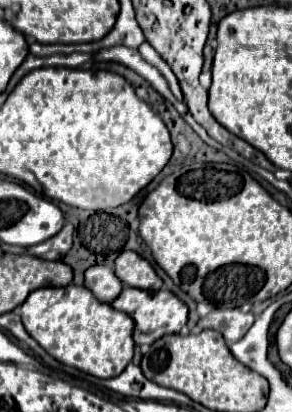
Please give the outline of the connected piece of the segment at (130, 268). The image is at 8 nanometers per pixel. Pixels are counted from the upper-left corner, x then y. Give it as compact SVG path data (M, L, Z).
M123 251L115 259L115 275L127 287L157 291L163 285L163 281L157 277L155 269L141 255L137 255L135 251Z

